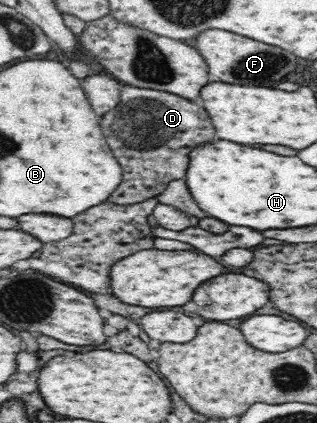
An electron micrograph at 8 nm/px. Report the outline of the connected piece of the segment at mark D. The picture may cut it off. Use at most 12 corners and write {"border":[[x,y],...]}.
{"border":[[124,84],[102,116],[136,204],[184,179],[215,140],[200,102]]}

